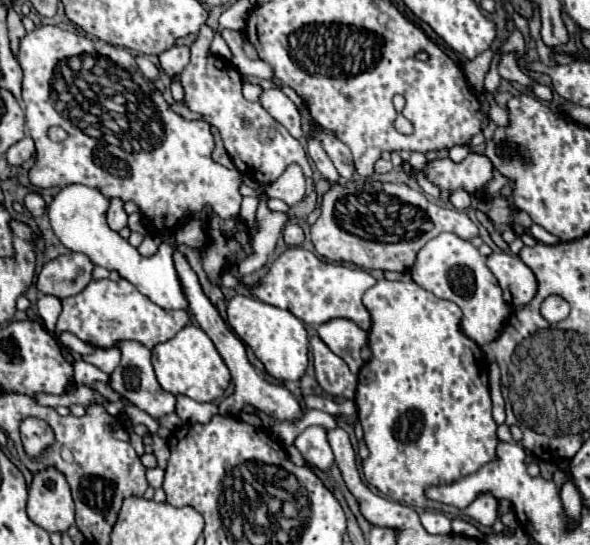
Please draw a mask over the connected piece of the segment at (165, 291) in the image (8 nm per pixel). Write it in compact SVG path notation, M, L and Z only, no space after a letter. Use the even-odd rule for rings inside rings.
M68 184L60 188L60 192L52 198L48 206L48 218L54 234L72 252L82 252L90 256L90 260L96 266L104 266L108 270L118 270L122 278L132 282L144 296L148 296L154 304L166 308L166 310L188 310L186 294L182 290L180 278L176 278L174 268L174 246L172 244L160 244L158 252L150 258L144 258L138 254L136 248L132 248L118 232L110 230L106 224L106 210L110 206L110 200L96 188L82 186L82 184Z

